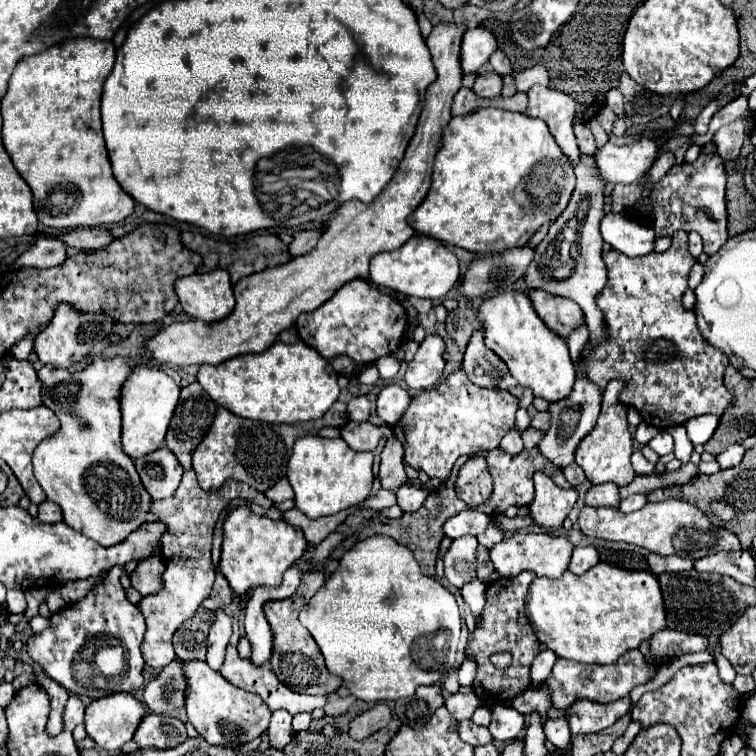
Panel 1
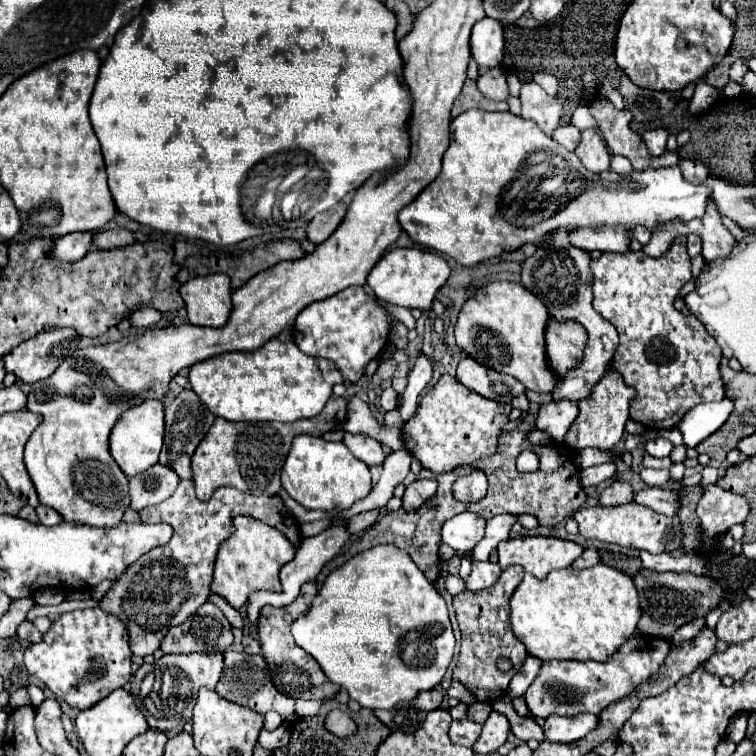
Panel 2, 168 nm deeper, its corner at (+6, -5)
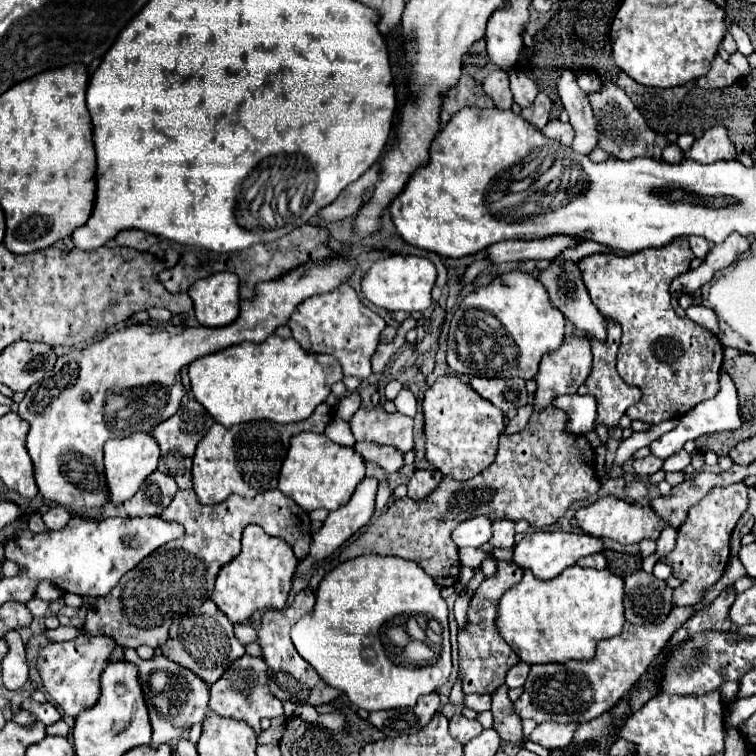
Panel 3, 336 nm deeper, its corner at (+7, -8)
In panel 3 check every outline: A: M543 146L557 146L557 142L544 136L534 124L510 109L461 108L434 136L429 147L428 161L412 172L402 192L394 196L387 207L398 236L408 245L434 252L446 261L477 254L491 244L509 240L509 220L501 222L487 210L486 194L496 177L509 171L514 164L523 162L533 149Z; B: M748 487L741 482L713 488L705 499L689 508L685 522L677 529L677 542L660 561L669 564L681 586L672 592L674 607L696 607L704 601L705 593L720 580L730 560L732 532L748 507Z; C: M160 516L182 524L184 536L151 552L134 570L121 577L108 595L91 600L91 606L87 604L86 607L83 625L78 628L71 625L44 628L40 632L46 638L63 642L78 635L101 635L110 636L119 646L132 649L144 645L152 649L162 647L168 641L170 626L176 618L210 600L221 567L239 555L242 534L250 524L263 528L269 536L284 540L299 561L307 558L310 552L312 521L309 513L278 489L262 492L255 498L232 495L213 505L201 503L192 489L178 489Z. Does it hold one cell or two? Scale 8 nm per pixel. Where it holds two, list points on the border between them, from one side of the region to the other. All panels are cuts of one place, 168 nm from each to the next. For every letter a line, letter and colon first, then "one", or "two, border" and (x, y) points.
A: one
B: one
C: one

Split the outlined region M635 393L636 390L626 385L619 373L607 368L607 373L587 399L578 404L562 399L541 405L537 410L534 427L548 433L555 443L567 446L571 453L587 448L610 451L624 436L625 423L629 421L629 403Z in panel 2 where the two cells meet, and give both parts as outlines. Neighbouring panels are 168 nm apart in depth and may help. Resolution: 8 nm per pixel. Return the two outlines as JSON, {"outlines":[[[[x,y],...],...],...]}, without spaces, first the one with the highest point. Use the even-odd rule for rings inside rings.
{"outlines":[[[[607,368],[607,373],[598,382],[595,389],[592,389],[591,396],[577,404],[578,416],[573,425],[567,429],[562,444],[567,446],[571,453],[587,448],[599,451],[612,450],[624,436],[625,423],[629,421],[629,403],[635,397],[635,393],[636,390],[626,385],[619,373]]],[[[566,399],[552,400],[548,404],[541,405],[537,410],[534,427],[548,433],[555,443],[562,443],[567,429],[573,425],[578,412],[577,403]]]]}

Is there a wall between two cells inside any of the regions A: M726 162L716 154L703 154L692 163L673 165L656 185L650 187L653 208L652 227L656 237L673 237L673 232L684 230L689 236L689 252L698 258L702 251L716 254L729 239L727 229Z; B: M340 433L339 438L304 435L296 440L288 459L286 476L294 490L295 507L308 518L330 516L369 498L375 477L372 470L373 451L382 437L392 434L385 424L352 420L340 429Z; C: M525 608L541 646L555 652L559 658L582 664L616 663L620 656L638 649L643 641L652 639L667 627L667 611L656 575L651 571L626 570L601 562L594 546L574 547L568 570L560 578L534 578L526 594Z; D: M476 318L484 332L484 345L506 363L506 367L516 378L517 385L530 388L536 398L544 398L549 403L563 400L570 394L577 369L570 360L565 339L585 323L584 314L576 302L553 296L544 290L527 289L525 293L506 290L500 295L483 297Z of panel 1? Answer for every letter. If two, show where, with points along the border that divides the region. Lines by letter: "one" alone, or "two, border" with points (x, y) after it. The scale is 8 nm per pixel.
A: two, border (688, 233), (693, 230), (699, 235), (703, 250)
B: two, border (341, 436), (356, 451), (369, 450), (372, 452)
C: two, border (600, 561), (580, 575), (568, 571)
D: two, border (526, 292), (535, 312), (543, 323), (552, 332), (564, 339)

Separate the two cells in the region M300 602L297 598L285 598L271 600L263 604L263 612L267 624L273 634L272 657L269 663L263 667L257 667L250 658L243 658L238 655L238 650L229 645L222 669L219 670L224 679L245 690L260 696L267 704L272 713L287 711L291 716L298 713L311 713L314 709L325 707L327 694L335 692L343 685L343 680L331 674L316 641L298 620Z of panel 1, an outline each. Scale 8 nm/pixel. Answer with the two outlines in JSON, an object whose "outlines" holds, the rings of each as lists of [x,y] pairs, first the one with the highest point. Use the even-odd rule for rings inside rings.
{"outlines":[[[[297,598],[271,600],[263,604],[263,612],[267,624],[273,634],[272,657],[269,666],[278,680],[296,693],[306,695],[327,695],[335,692],[343,685],[343,680],[331,674],[316,641],[298,620],[300,602]]],[[[233,645],[227,647],[224,665],[222,665],[219,673],[229,684],[233,684],[233,686],[237,686],[241,690],[245,690],[245,692],[251,692],[260,696],[261,700],[264,700],[264,703],[267,704],[268,709],[272,713],[283,710],[287,711],[293,717],[302,712],[311,713],[316,708],[324,709],[325,704],[327,704],[327,695],[306,695],[296,693],[291,688],[287,688],[284,683],[278,680],[276,674],[272,672],[269,663],[263,664],[263,667],[257,667],[252,663],[250,658],[239,656],[237,648]]]]}

